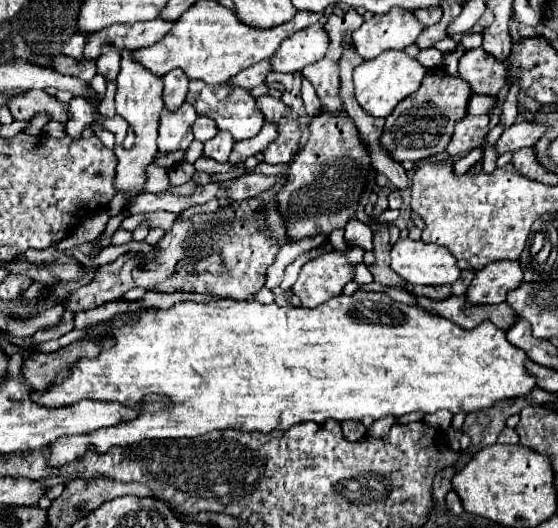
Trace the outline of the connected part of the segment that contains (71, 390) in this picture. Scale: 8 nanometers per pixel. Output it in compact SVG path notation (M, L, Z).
M358 289L354 295L338 295L332 297L330 301L314 307L314 309L306 309L306 307L280 307L276 303L272 305L262 305L258 301L226 301L226 299L218 299L218 301L208 301L208 303L196 303L196 301L180 301L176 305L172 305L170 309L138 309L134 311L136 321L130 325L122 325L122 327L108 327L110 323L106 321L98 331L90 331L90 341L98 341L100 337L114 337L114 347L104 349L98 353L98 357L88 359L82 357L74 363L74 367L70 367L70 375L68 377L58 377L54 379L54 383L46 389L46 391L34 391L30 395L30 399L42 407L66 407L66 405L74 405L82 399L92 399L92 401L116 401L120 405L126 407L136 407L144 401L146 395L164 395L168 397L168 405L162 405L158 401L150 401L146 403L146 407L138 413L136 419L128 421L128 423L118 423L106 429L98 429L86 435L78 435L78 437L62 437L58 441L54 441L48 449L48 467L62 467L70 461L82 459L88 451L96 451L96 453L106 453L110 447L128 447L134 443L140 443L144 439L178 439L178 437L198 437L204 433L210 433L214 429L242 429L242 431L262 431L262 433L270 433L270 431L286 431L290 425L294 423L302 423L302 421L314 421L314 423L324 423L326 419L336 419L336 421L348 421L348 419L362 419L366 415L370 415L372 419L382 419L386 415L406 415L412 411L424 411L424 413L436 413L440 409L448 409L452 413L460 413L460 411L478 411L478 409L488 409L494 403L502 401L502 399L512 399L512 397L524 397L528 395L534 385L536 379L526 371L524 363L528 359L528 355L514 347L508 339L506 333L502 329L496 329L494 323L480 323L478 327L466 331L458 325L454 325L452 321L448 321L446 317L438 317L438 315L430 315L426 311L422 311L420 307L408 307L408 305L400 305L398 301L392 301L386 293L376 293L376 291L362 291Z

